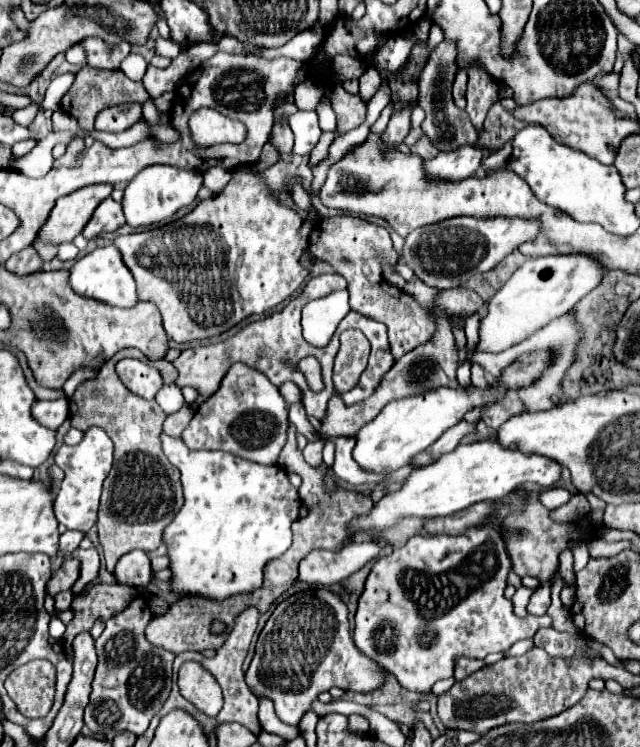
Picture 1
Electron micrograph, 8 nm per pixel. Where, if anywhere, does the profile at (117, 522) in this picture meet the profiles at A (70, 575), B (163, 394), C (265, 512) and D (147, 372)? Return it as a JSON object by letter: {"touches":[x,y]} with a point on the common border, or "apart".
{"A":"apart","B":{"touches":[161,407]},"C":{"touches":[180,484]},"D":{"touches":[126,385]}}

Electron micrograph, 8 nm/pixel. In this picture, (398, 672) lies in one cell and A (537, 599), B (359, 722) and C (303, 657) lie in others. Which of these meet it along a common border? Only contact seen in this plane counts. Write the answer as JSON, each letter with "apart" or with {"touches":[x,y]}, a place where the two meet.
{"A":{"touches":[537,616]},"B":"apart","C":{"touches":[369,657]}}

